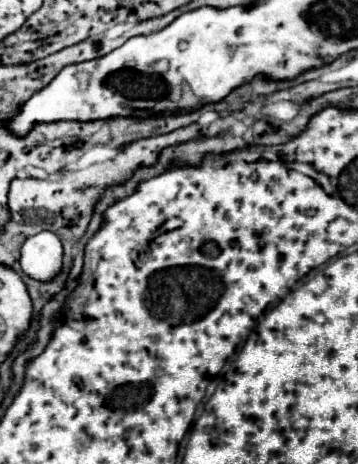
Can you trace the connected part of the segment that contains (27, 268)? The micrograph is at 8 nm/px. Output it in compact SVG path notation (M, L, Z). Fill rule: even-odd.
M38 232L20 248L22 270L40 282L50 282L62 268L62 244L54 232Z

